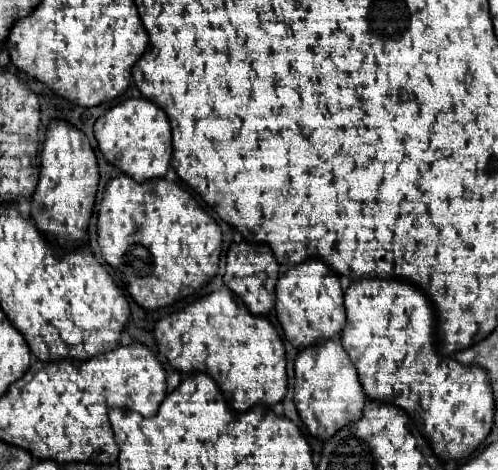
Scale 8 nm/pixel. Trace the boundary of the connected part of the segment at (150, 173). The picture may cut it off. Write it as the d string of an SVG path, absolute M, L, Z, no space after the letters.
M145 98L125 100L119 106L107 110L93 126L99 142L99 152L105 160L117 166L133 180L151 180L165 176L171 162L171 126L161 108Z

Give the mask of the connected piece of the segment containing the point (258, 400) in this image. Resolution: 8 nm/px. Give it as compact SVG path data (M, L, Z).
M227 288L159 320L155 324L155 340L173 370L181 374L209 374L235 412L247 412L253 406L269 408L285 398L285 348L277 330L269 320L253 316L245 306L239 306Z

